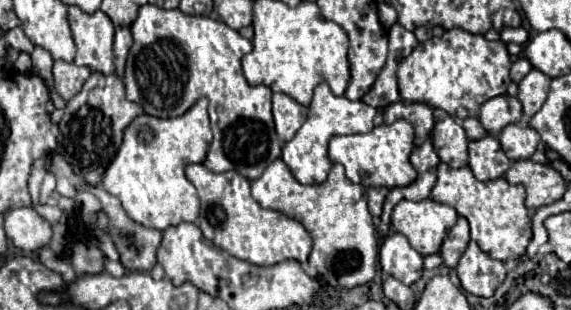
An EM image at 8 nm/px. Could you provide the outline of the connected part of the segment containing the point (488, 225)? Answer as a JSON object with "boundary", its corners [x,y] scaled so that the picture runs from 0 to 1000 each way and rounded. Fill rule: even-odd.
{"boundary":[[[779,526],[765,539],[765,590],[755,616],[755,642],[790,661],[825,726],[825,771],[835,777],[846,816],[874,842],[905,842],[919,823],[933,765],[926,674],[919,668],[919,603],[891,597],[881,571],[863,584],[835,584],[821,539],[793,545]]]}

